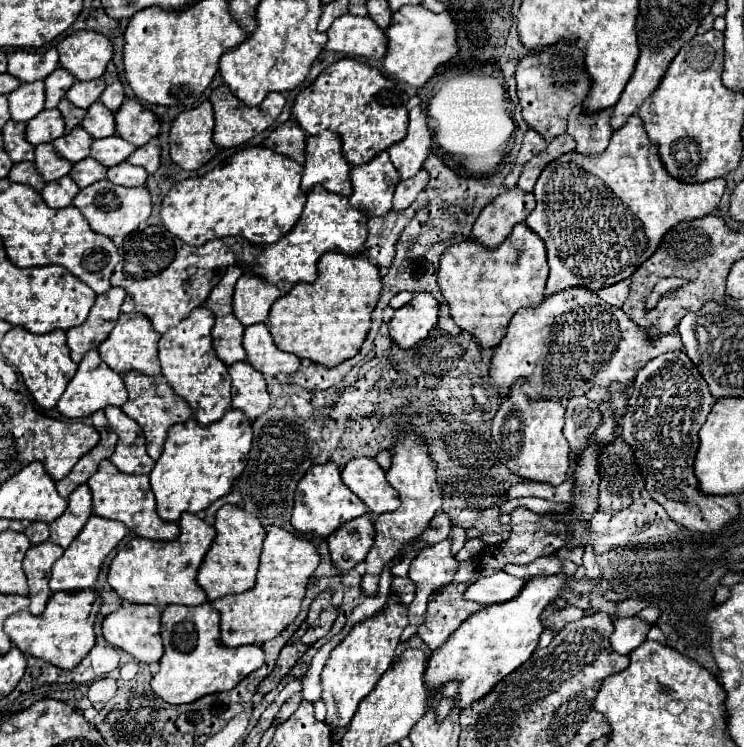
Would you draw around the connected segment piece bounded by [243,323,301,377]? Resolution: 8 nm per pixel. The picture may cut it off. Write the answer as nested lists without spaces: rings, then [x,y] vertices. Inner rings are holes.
[[[255,323],[251,327],[245,327],[243,349],[247,351],[247,361],[269,377],[275,377],[277,373],[291,375],[297,371],[301,363],[297,355],[285,353],[275,347],[265,323]]]

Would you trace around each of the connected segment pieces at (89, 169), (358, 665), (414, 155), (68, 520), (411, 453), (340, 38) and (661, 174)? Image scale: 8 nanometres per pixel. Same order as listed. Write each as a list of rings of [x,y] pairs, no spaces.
[[[87,157],[87,159],[83,159],[83,161],[73,165],[71,177],[75,179],[75,183],[79,183],[81,189],[85,189],[95,181],[105,179],[107,177],[107,167],[101,165],[99,161],[95,161],[93,157]]]
[[[391,597],[391,603],[387,605],[385,611],[379,611],[377,615],[357,623],[351,629],[351,633],[341,641],[341,645],[337,645],[331,651],[331,657],[327,659],[323,673],[321,673],[321,685],[323,685],[321,699],[327,705],[325,723],[331,729],[349,727],[357,711],[357,705],[363,701],[365,695],[371,693],[371,689],[377,685],[381,675],[393,665],[399,637],[409,623],[407,615],[403,615],[401,611],[405,611],[405,607],[399,605],[395,597]]]
[[[421,107],[409,111],[409,131],[407,137],[389,147],[389,157],[401,179],[413,177],[425,163],[431,149],[431,133],[427,125],[427,115]]]
[[[83,483],[69,495],[67,511],[59,519],[49,523],[51,541],[65,549],[79,535],[79,531],[83,529],[83,525],[91,515],[93,515],[91,491],[89,491],[89,485]]]
[[[401,433],[397,439],[397,445],[393,449],[393,465],[387,471],[387,481],[393,489],[397,489],[401,505],[399,509],[391,511],[391,513],[383,513],[377,517],[375,521],[375,543],[369,551],[369,555],[365,557],[367,563],[367,571],[363,575],[361,581],[361,589],[365,595],[373,597],[377,595],[379,589],[379,573],[383,571],[385,563],[389,563],[393,557],[399,555],[399,551],[415,541],[427,527],[429,521],[437,515],[437,511],[441,509],[441,489],[437,485],[437,477],[435,477],[435,465],[427,453],[427,443],[421,441],[415,433]]]
[[[343,15],[327,31],[327,51],[345,53],[363,59],[383,59],[387,51],[385,31],[379,29],[369,17]]]
[[[639,115],[631,117],[619,131],[613,133],[609,147],[603,155],[585,157],[577,153],[567,153],[549,163],[539,181],[535,183],[537,207],[527,217],[525,225],[535,231],[547,249],[549,279],[547,295],[571,287],[585,287],[593,293],[615,285],[633,275],[633,271],[643,265],[661,245],[665,233],[683,221],[693,221],[711,215],[723,197],[725,179],[711,179],[711,183],[675,183],[665,171],[663,163],[655,159],[651,143],[647,143],[647,133],[643,131],[643,121]]]

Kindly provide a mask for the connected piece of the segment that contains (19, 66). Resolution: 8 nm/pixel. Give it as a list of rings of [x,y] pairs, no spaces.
[[[57,49],[47,51],[17,51],[9,57],[7,71],[21,81],[37,81],[49,77],[59,67]]]

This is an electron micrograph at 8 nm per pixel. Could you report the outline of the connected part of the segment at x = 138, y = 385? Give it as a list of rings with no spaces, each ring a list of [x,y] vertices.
[[[129,371],[123,377],[123,383],[125,383],[127,391],[129,391],[129,399],[127,399],[127,403],[121,409],[123,409],[125,415],[129,415],[133,421],[137,421],[139,427],[143,429],[143,435],[145,435],[145,441],[147,441],[147,445],[145,445],[147,447],[147,455],[151,459],[159,459],[169,427],[173,427],[175,423],[183,423],[183,421],[191,419],[193,411],[185,403],[185,399],[179,397],[171,389],[171,385],[167,383],[167,379],[163,375],[149,377],[149,375],[143,375],[139,371]]]

